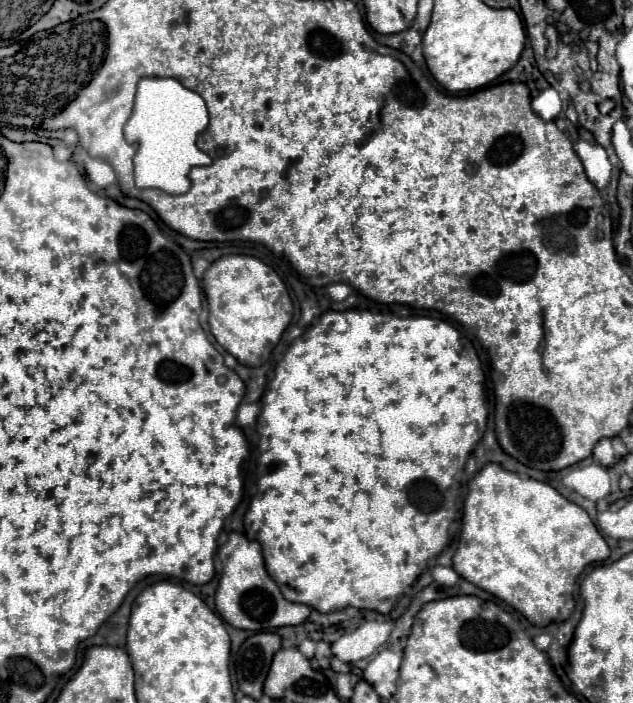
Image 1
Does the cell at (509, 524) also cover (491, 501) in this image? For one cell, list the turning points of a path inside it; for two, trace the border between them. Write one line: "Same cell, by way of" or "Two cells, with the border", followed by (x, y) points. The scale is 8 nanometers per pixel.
Same cell, by way of (500, 513)

